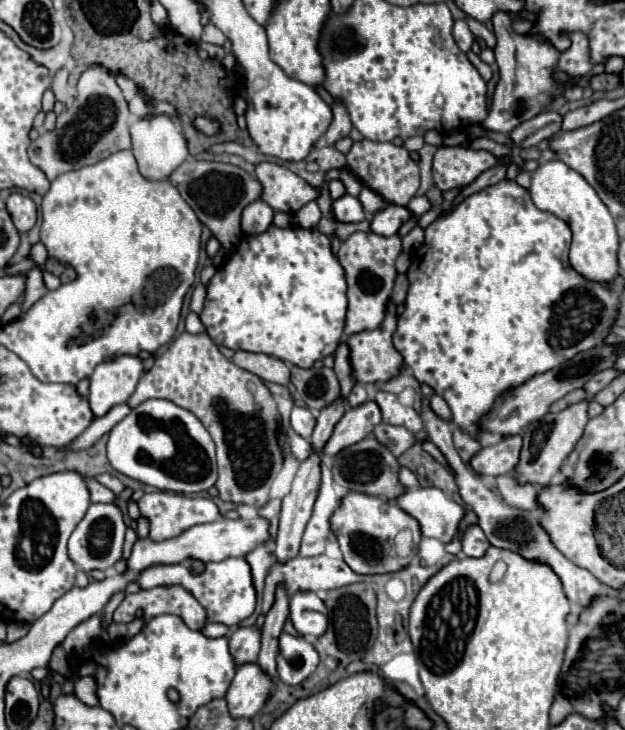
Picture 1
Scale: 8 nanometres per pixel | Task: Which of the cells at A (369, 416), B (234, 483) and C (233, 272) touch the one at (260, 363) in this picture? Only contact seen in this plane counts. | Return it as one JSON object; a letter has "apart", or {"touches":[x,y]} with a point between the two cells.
{"A":"apart","B":{"touches":[247,370]},"C":{"touches":[264,354]}}

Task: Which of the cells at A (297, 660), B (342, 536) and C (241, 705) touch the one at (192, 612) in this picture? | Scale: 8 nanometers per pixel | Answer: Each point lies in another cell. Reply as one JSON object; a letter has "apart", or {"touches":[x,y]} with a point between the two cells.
{"A":"apart","B":"apart","C":"apart"}

